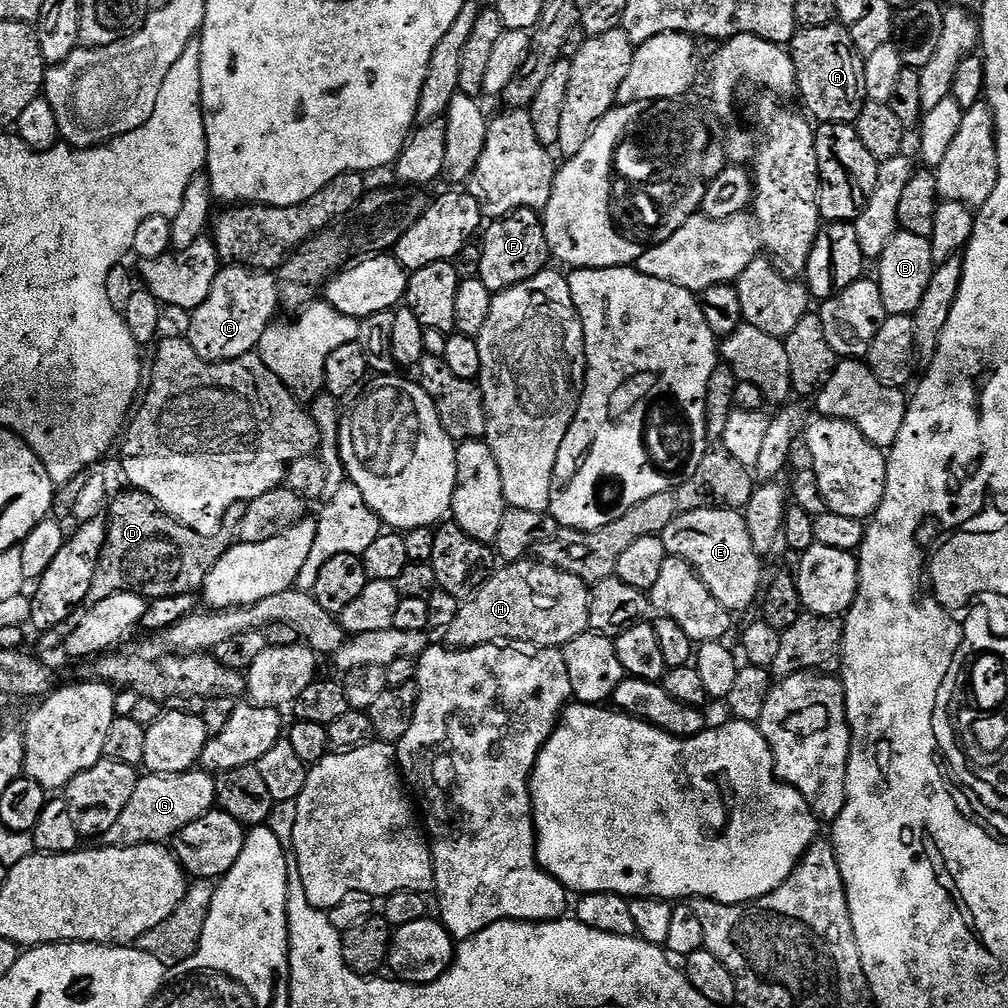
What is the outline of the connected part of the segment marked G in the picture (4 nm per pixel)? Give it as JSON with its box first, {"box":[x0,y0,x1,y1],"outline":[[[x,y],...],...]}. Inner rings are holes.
{"box":[107,770,217,846],"outline":[[[207,770],[182,774],[144,774],[137,779],[134,794],[122,810],[122,818],[108,831],[107,843],[112,846],[129,844],[158,844],[168,842],[190,822],[202,819],[217,807],[216,779]]]}

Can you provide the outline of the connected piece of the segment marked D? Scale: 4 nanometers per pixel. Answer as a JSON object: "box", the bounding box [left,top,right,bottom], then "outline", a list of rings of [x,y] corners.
{"box":[88,490,230,604],"outline":[[[127,490],[111,501],[106,512],[108,537],[90,586],[88,600],[92,604],[110,598],[116,592],[137,592],[149,601],[165,599],[168,596],[199,593],[204,579],[218,562],[222,553],[227,552],[230,540],[224,534],[203,536],[182,526],[168,516],[150,498],[150,494]]]}

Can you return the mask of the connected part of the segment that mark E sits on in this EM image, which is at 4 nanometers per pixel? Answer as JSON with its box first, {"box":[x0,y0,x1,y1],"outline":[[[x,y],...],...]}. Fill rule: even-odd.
{"box":[662,508,762,612],"outline":[[[707,508],[680,512],[674,522],[666,526],[662,539],[668,554],[685,560],[702,578],[702,582],[706,582],[710,594],[722,602],[727,612],[744,612],[755,602],[759,592],[761,595],[762,556],[757,552],[748,524],[739,511],[731,508]]]}

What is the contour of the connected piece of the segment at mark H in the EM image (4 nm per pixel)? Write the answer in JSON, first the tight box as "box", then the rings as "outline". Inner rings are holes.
{"box":[446,558,591,650],"outline":[[[535,558],[504,564],[492,573],[471,600],[461,603],[458,618],[454,618],[446,630],[447,647],[455,650],[497,642],[519,642],[537,649],[560,648],[578,638],[578,634],[589,631],[591,597],[586,581],[565,568],[555,568]]]}

